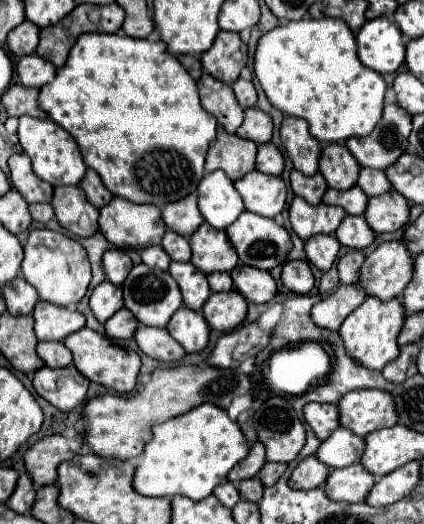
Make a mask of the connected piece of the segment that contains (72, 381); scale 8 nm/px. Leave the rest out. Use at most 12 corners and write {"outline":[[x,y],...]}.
{"outline":[[43,366],[35,392],[63,412],[85,402],[89,380],[75,366]]}

